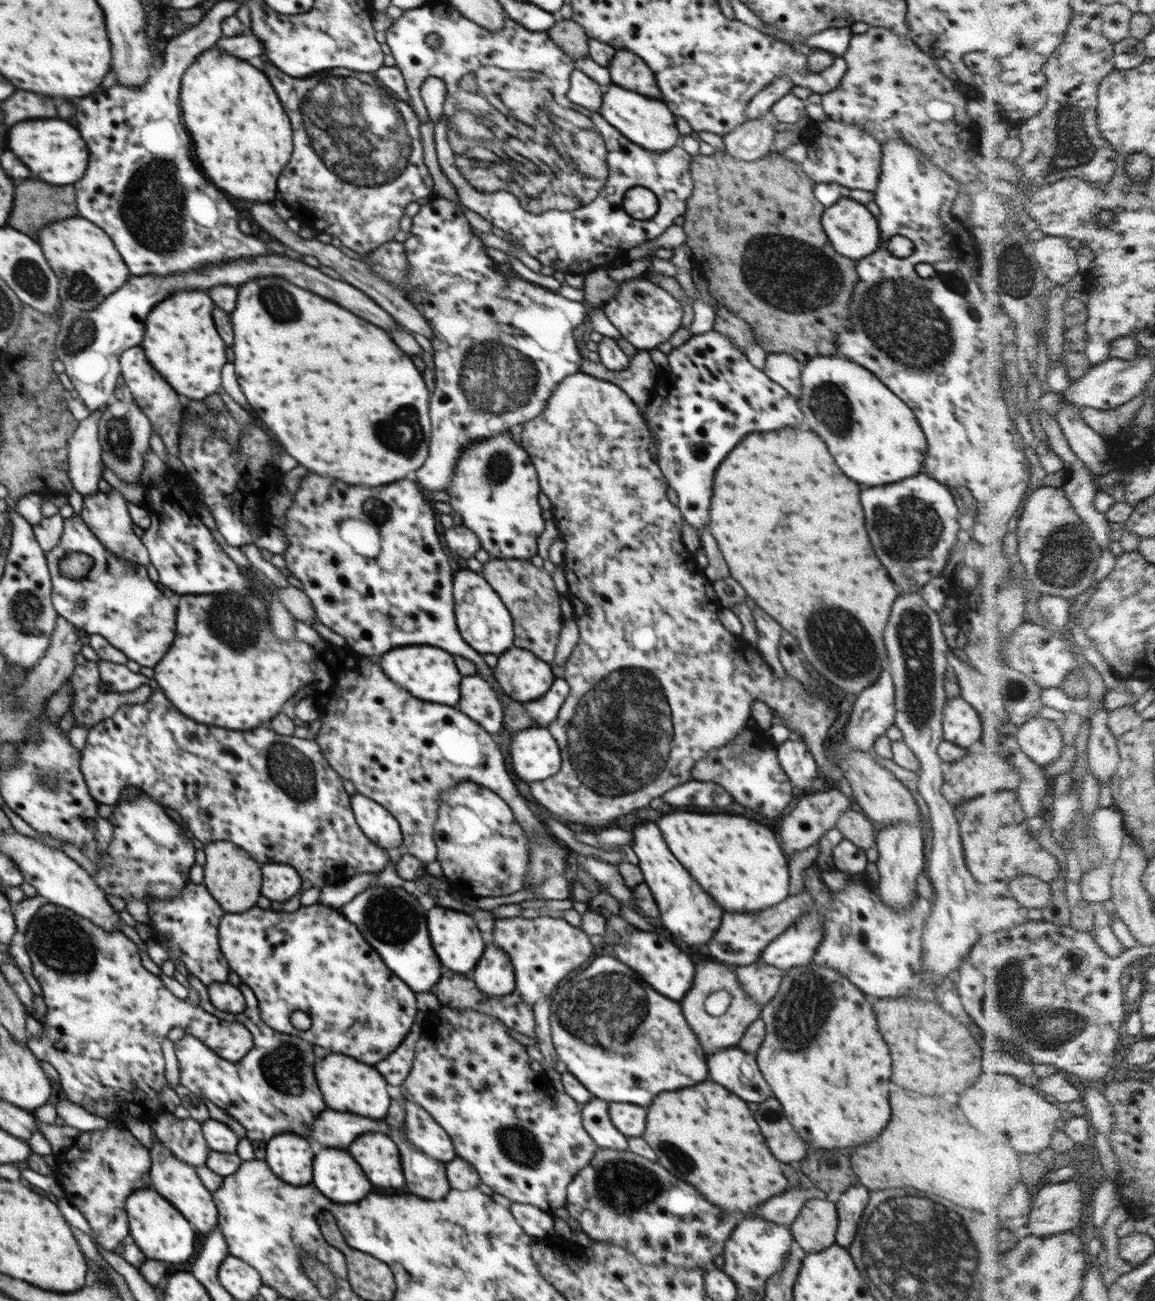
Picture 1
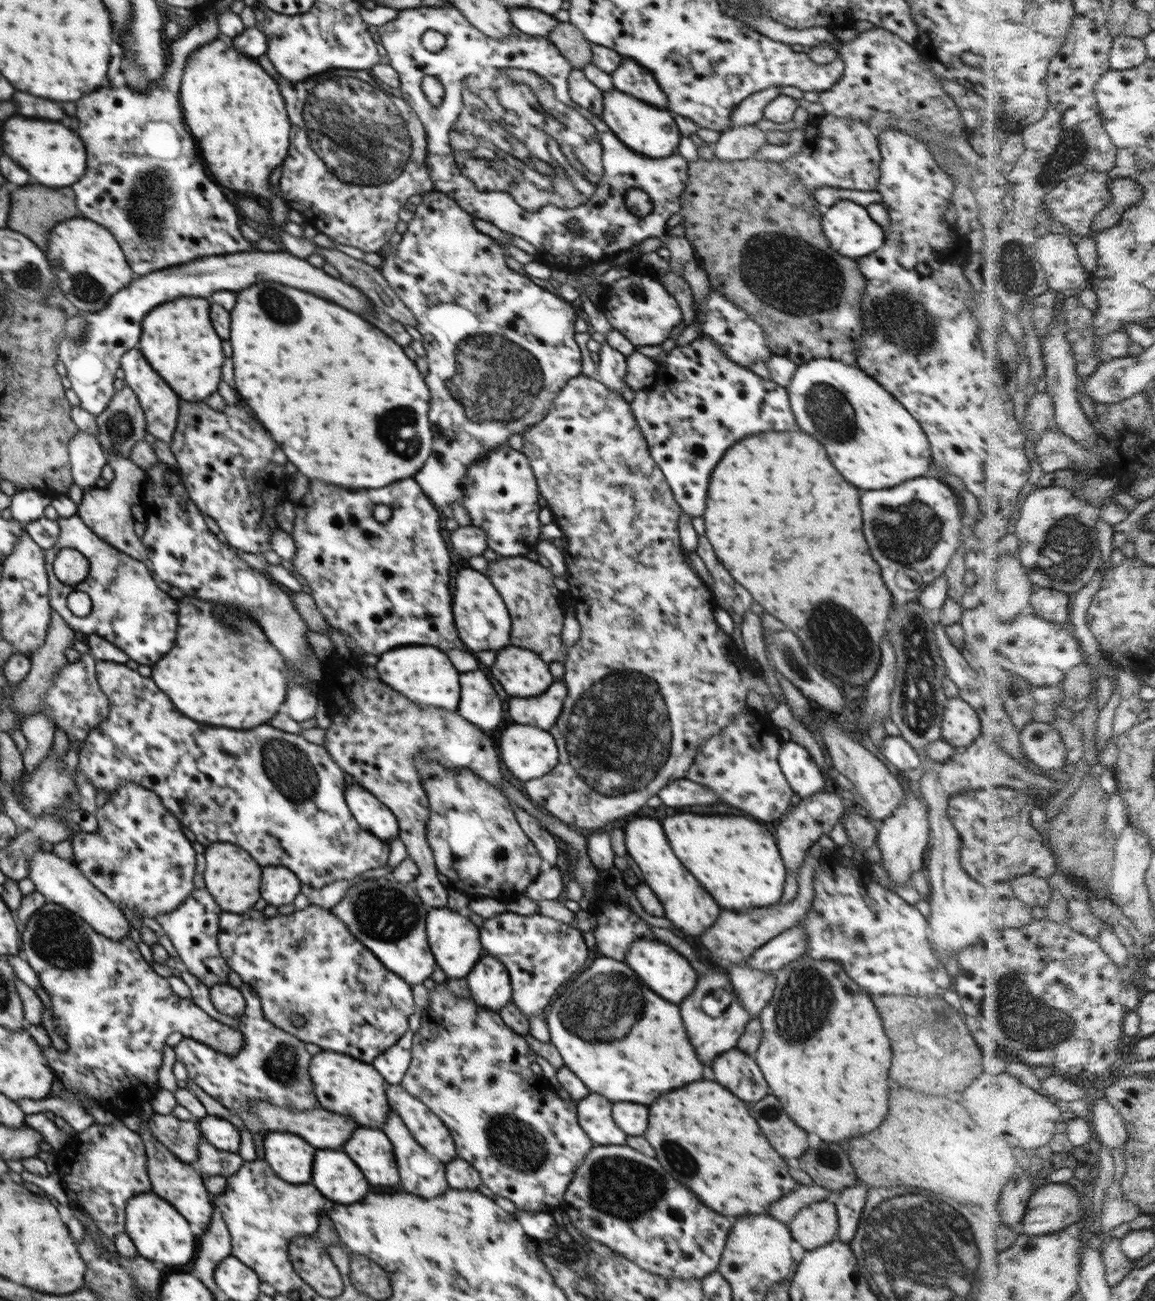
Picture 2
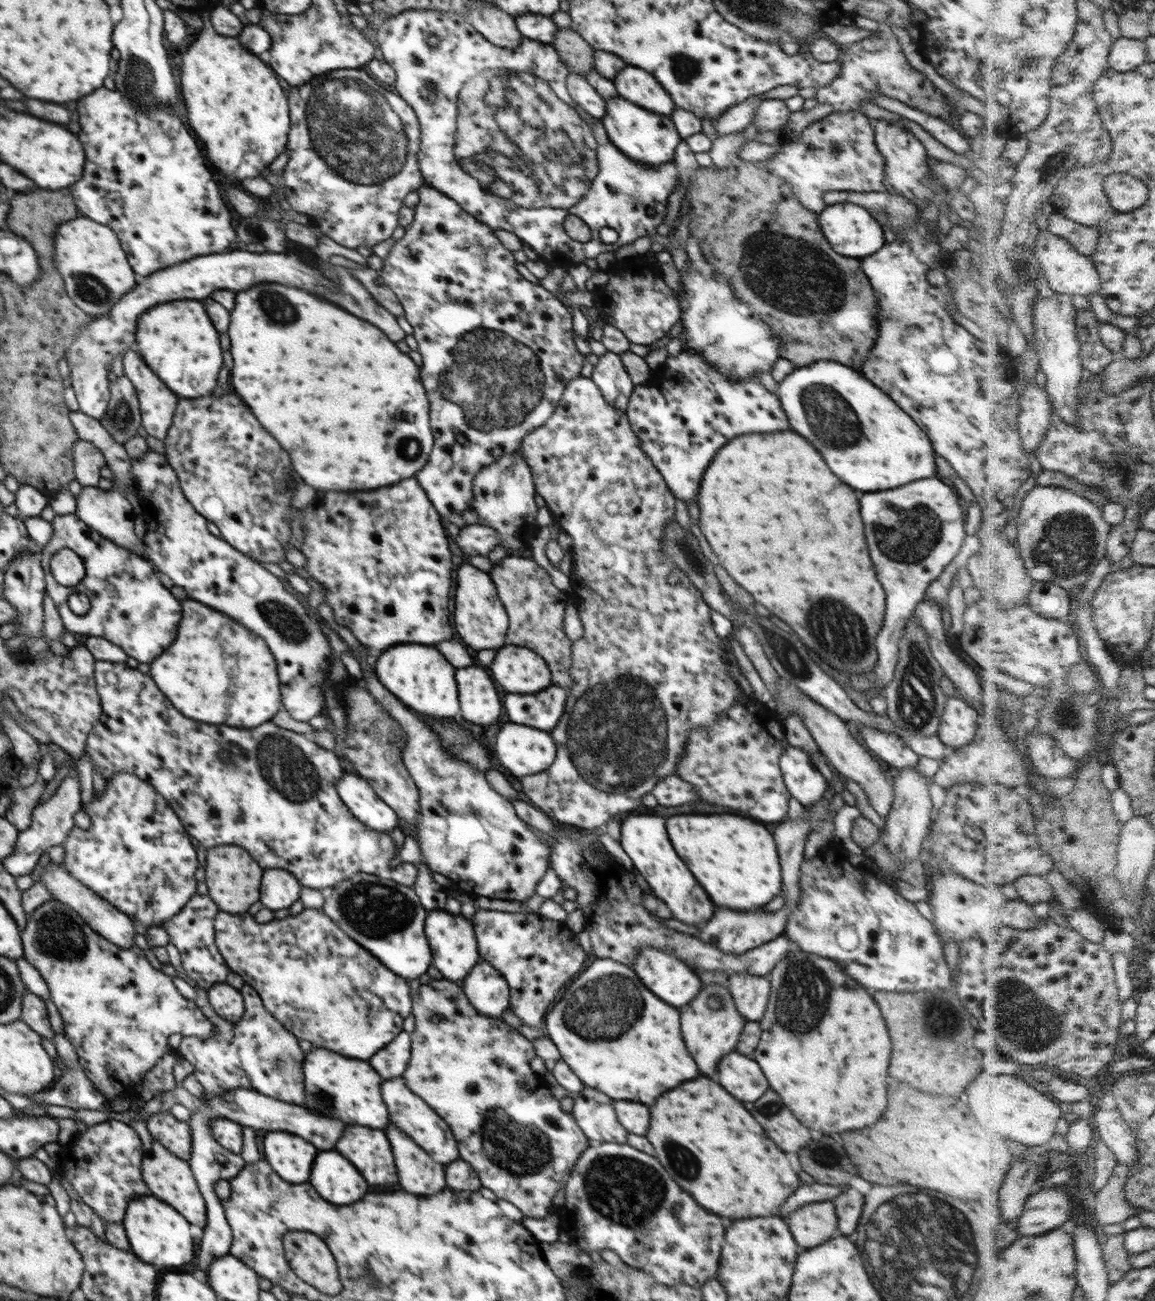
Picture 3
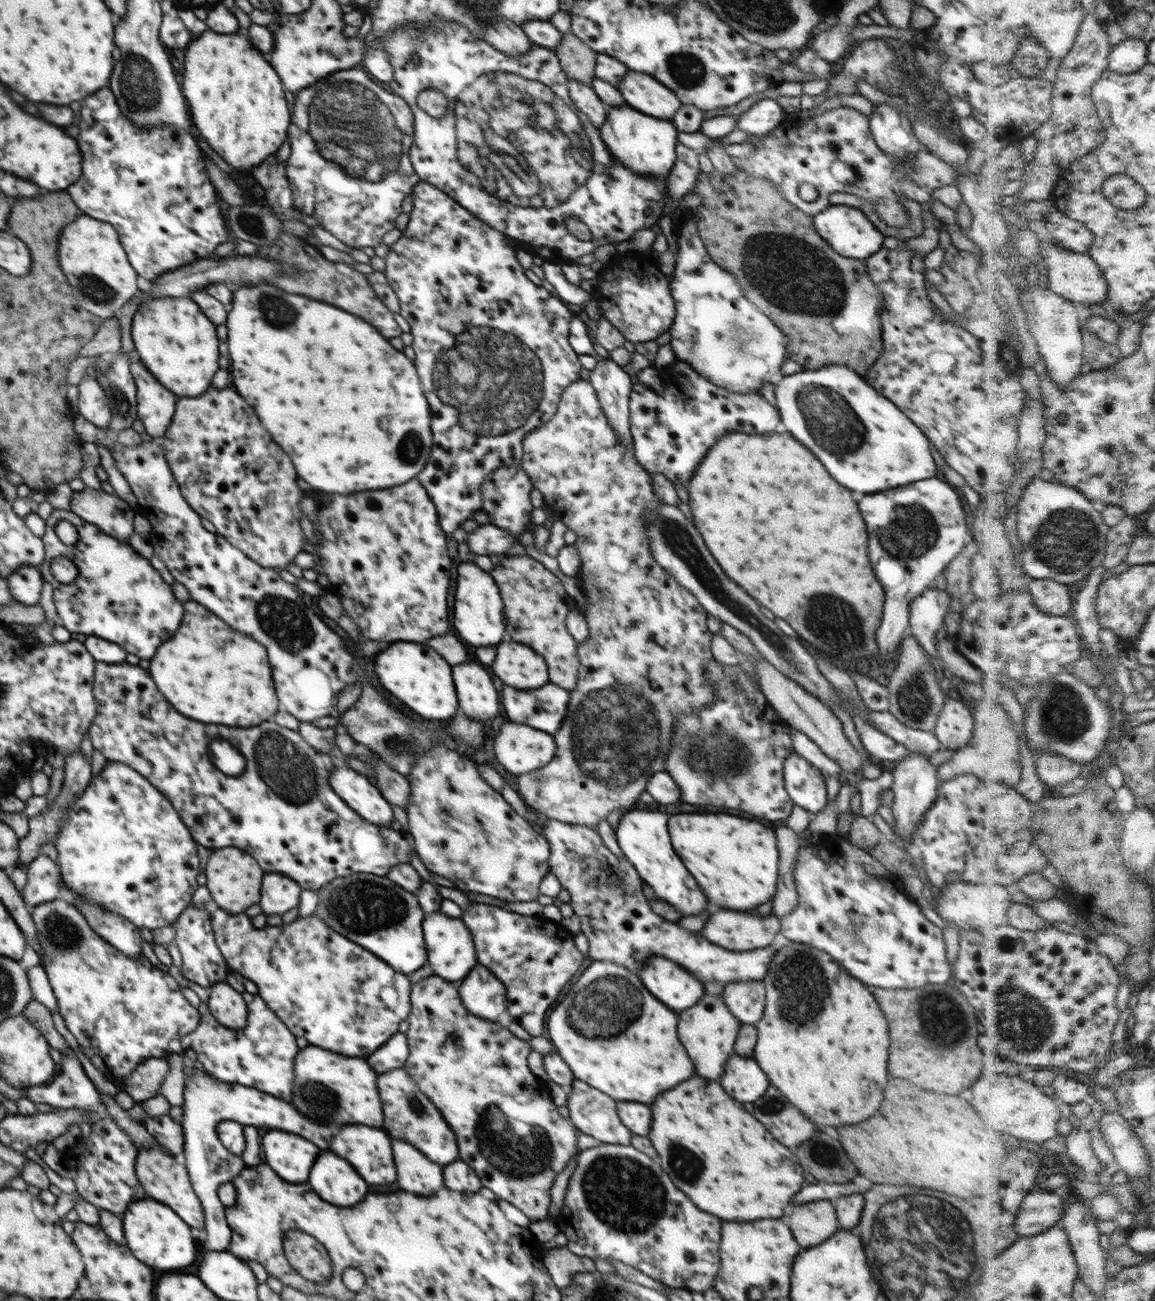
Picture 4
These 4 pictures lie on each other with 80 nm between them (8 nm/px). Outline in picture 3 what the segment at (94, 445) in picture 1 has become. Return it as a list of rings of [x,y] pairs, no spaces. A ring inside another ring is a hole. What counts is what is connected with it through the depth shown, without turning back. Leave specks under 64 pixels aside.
[[[78,438],[73,443],[72,458],[75,480],[83,487],[98,487],[101,468],[107,466],[103,452],[90,441]]]

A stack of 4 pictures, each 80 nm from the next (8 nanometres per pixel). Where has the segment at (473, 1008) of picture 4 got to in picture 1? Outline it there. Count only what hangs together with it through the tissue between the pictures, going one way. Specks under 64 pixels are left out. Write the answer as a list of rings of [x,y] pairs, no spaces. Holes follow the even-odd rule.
[[[494,943],[485,945],[484,954],[473,968],[471,977],[490,999],[503,999],[516,988],[514,965]]]

